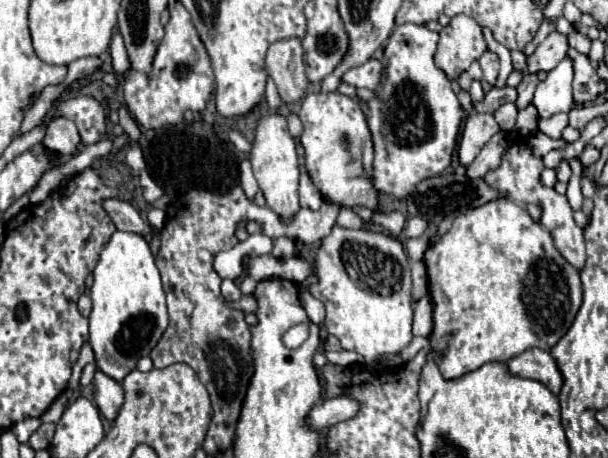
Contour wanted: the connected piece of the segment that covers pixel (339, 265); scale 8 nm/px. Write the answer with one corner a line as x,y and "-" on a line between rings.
334,226
332,232
322,238
322,244
316,252
316,260
282,260
276,256
256,256
256,260
248,262
248,274
262,282
262,280
290,280
302,284
310,274
318,278
316,284
310,284
310,294
326,306
326,320
324,328
328,334
334,334
340,340
344,350
358,352
364,356
366,364
376,364
382,354
398,354
404,350
412,340
412,278
410,278
410,264
402,244
388,234
374,232
374,230
346,230
342,226

